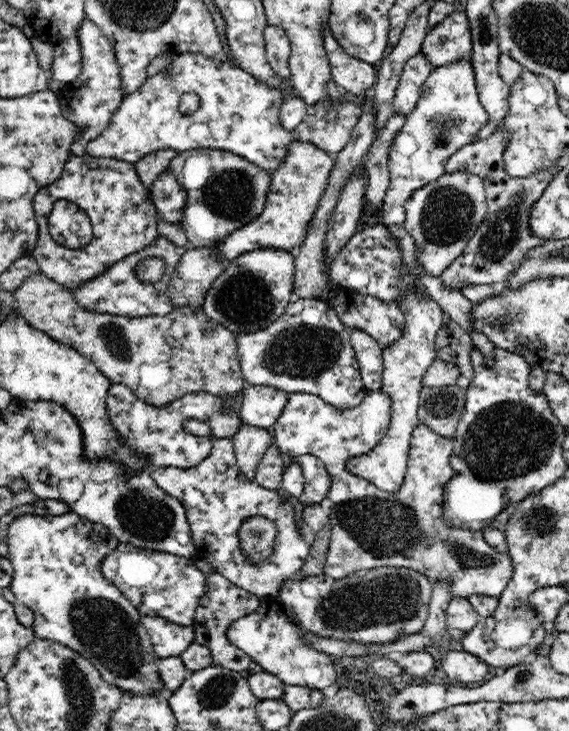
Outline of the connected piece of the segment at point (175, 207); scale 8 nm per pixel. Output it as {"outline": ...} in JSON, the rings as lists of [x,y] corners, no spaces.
{"outline":[[[169,168],[152,184],[151,199],[158,211],[158,218],[168,223],[180,223],[186,206],[186,192]]]}

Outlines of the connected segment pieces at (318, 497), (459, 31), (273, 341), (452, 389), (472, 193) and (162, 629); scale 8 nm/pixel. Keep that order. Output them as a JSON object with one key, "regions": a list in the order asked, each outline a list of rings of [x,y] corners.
{"regions":[[[[311,454],[299,456],[296,461],[301,466],[305,478],[306,492],[302,494],[304,498],[300,498],[304,506],[326,503],[332,481],[324,463],[316,455]]],[[[454,11],[430,28],[421,51],[433,69],[471,56],[472,37],[466,13]]],[[[320,298],[299,299],[288,304],[286,312],[266,328],[236,334],[236,354],[240,359],[240,370],[246,385],[272,386],[288,394],[304,392],[316,395],[339,409],[354,408],[362,402],[367,393],[350,341],[349,330],[342,324],[328,301]]],[[[460,386],[424,387],[419,396],[419,407],[417,412],[419,424],[425,424],[440,436],[452,438],[460,422],[465,400],[466,392],[464,389],[460,388]]],[[[470,172],[445,173],[440,179],[412,193],[405,203],[403,225],[416,242],[416,263],[424,269],[424,273],[440,277],[452,261],[461,256],[467,248],[486,212],[484,182]]],[[[141,616],[153,644],[153,652],[159,658],[180,657],[195,642],[193,626],[179,626],[158,616]]]]}

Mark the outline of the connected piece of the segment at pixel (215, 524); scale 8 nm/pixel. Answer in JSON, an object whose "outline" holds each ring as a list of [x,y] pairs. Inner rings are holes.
{"outline":[[[215,438],[212,443],[211,453],[195,467],[158,467],[150,475],[164,492],[183,504],[197,557],[210,563],[216,573],[259,598],[278,597],[283,582],[304,566],[311,545],[296,525],[292,504],[276,491],[262,488],[242,475],[236,465],[233,440]],[[251,516],[273,520],[277,528],[269,558],[260,560],[258,564],[249,562],[239,549],[239,528],[243,520]]]}

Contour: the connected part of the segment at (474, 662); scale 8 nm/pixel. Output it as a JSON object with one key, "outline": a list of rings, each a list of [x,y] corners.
{"outline":[[[463,650],[448,652],[441,661],[446,679],[462,685],[474,685],[483,681],[488,672],[484,662]]]}

